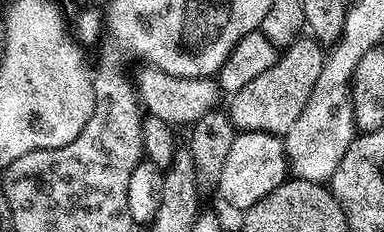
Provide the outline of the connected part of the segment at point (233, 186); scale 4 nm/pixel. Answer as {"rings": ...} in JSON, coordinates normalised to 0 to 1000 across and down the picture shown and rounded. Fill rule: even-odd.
{"rings":[[[638,560],[615,573],[607,625],[596,634],[586,707],[576,724],[576,776],[565,832],[581,849],[586,884],[604,888],[615,914],[630,914],[659,897],[659,879],[669,879],[669,862],[680,862],[701,828],[711,828],[711,810],[745,784],[750,763],[747,659],[737,634],[734,591],[724,578]]]}

